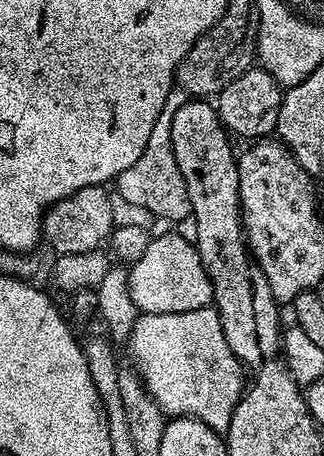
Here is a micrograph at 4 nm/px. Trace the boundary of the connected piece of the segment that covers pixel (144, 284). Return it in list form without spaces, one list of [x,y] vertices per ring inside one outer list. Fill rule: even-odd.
[[[160,235],[157,237],[157,239],[155,236],[155,238],[149,241],[149,243],[146,245],[146,253],[144,256],[142,256],[137,263],[131,264],[131,266],[127,268],[127,272],[130,297],[133,299],[133,303],[137,310],[145,315],[153,315],[154,313],[190,313],[190,309],[202,309],[203,307],[209,306],[209,304],[213,302],[212,282],[206,273],[206,269],[202,265],[199,253],[196,252],[195,242],[193,242],[189,236],[188,239],[184,235]]]

